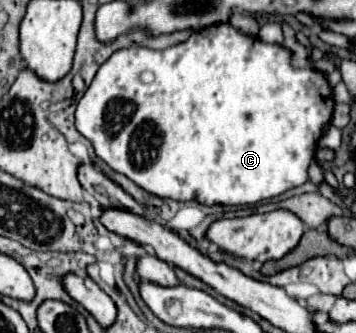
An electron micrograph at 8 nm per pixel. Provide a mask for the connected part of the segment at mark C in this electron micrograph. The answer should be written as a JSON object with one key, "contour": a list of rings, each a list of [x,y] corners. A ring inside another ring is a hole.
{"contour":[[[219,23],[205,27],[201,31],[195,31],[185,43],[167,47],[163,51],[153,51],[147,47],[133,45],[129,49],[121,49],[113,53],[97,71],[93,83],[77,103],[75,113],[75,127],[77,131],[87,137],[95,149],[95,155],[101,157],[113,171],[123,173],[133,183],[137,183],[147,193],[155,193],[157,197],[169,197],[175,201],[197,201],[203,205],[249,205],[259,203],[271,197],[277,197],[297,185],[303,185],[307,181],[307,167],[317,151],[317,139],[321,137],[323,129],[329,125],[331,113],[333,113],[333,93],[327,83],[327,77],[321,71],[315,69],[293,69],[291,65],[291,53],[281,45],[269,45],[259,41],[259,37],[243,35],[241,31],[233,29],[229,23]],[[147,71],[151,81],[141,81],[139,75]]]}

